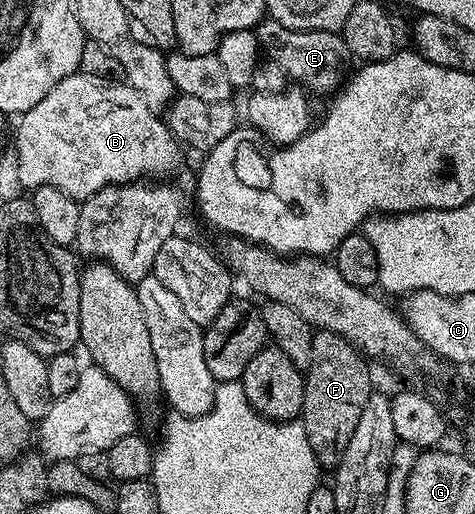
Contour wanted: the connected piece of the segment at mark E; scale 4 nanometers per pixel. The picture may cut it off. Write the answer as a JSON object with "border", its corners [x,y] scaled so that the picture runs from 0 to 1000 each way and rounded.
{"border":[[[554,37],[539,51],[545,97],[566,117],[589,123],[598,130],[604,152],[621,167],[661,181],[701,183],[722,163],[720,117],[731,117],[728,86],[712,64],[691,60],[632,60],[608,56],[587,45]]]}

